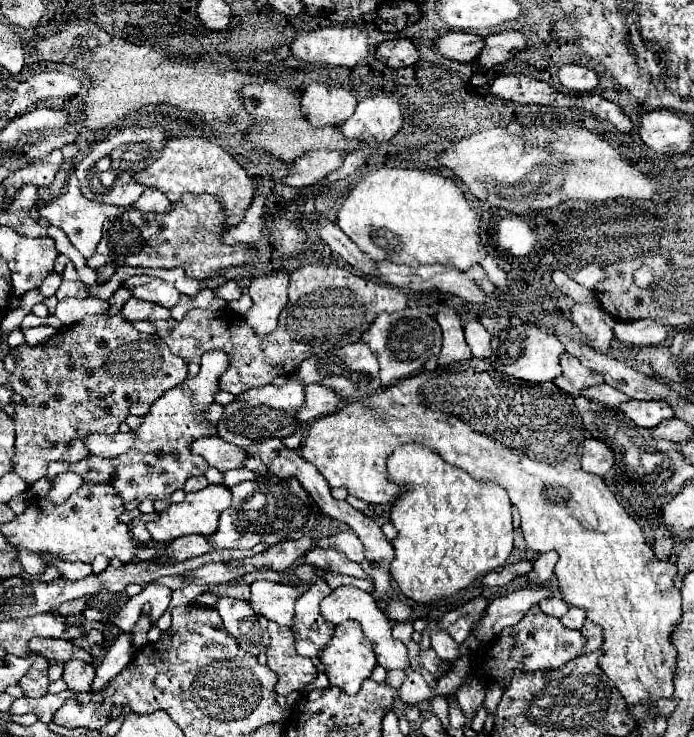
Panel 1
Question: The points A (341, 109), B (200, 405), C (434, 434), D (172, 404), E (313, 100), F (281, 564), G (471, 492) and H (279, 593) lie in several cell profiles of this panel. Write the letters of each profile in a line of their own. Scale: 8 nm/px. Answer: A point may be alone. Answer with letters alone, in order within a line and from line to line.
A E
B D
C
F
G
H

